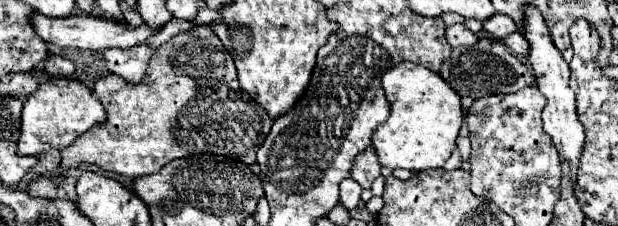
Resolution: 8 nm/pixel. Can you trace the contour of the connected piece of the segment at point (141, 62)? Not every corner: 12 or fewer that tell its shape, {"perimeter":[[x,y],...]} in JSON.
{"perimeter":[[147,42],[127,50],[109,48],[109,72],[129,84],[141,82],[155,50]]}

